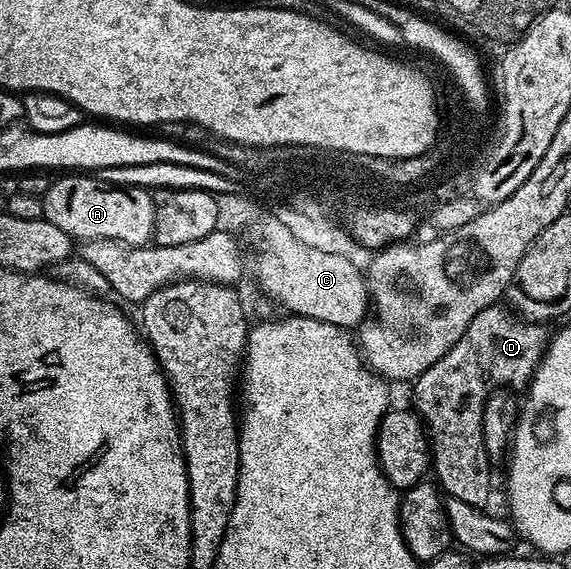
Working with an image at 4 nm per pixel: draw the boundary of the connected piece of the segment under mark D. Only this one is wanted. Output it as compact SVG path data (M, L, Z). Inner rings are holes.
M502 303L491 304L465 326L458 342L414 381L413 408L429 433L434 479L447 496L461 498L474 508L488 507L493 463L483 451L483 404L496 389L518 390L530 385L549 343L549 332L543 328L542 323L528 322Z

